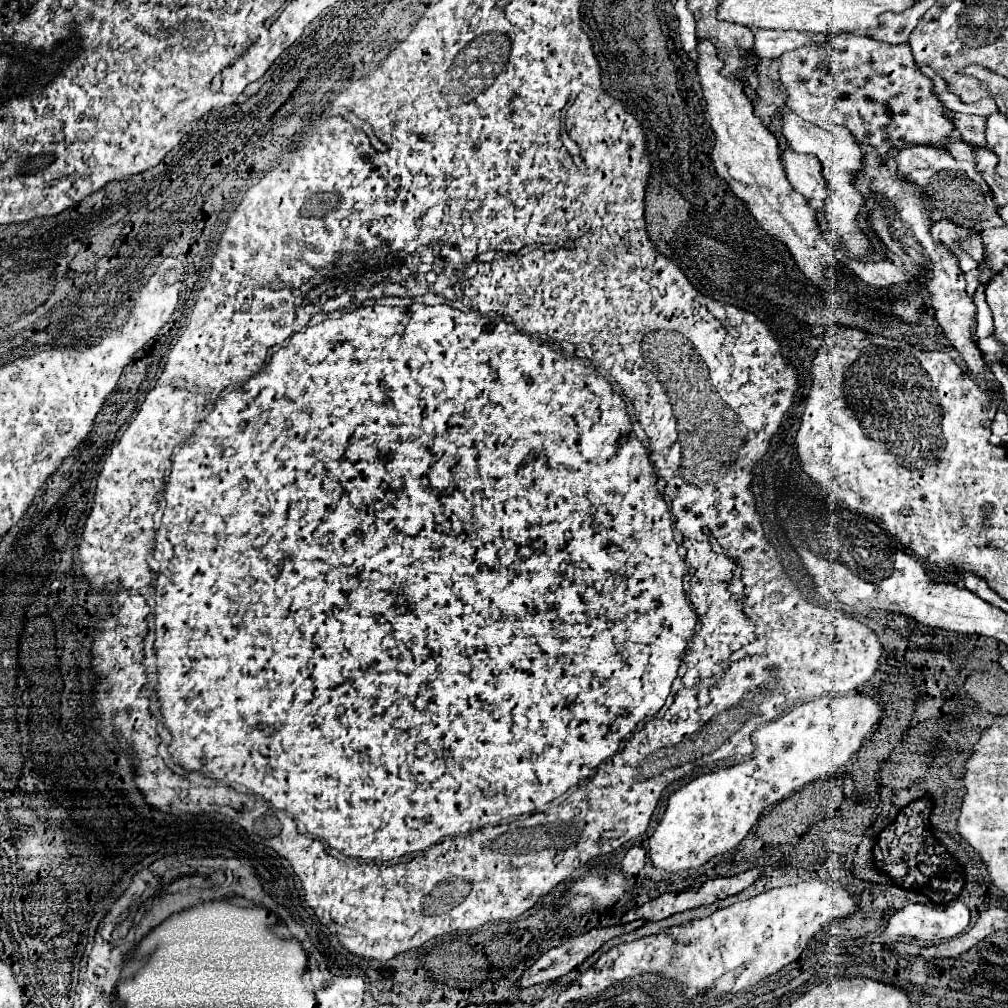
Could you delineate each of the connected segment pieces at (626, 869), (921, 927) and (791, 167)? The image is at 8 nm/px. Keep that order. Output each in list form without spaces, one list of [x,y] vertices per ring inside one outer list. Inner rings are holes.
[[[631,847],[631,849],[627,851],[627,855],[625,855],[625,859],[621,861],[621,871],[623,871],[623,875],[627,875],[627,877],[637,875],[637,873],[643,869],[645,861],[647,861],[645,849],[643,849],[643,847]]]
[[[951,901],[949,905],[911,903],[889,919],[883,937],[893,935],[919,941],[951,939],[967,929],[969,917],[971,913],[963,901]]]
[[[791,149],[783,151],[781,159],[785,165],[785,175],[797,193],[823,203],[831,197],[831,189],[821,173],[819,159],[815,159],[813,155],[795,153]]]

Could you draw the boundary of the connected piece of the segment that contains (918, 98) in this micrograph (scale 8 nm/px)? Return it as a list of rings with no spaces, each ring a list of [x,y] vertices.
[[[843,33],[837,37],[829,37],[827,45],[823,47],[799,47],[795,51],[789,51],[781,55],[779,61],[781,83],[789,95],[785,103],[791,111],[797,111],[801,119],[809,123],[823,125],[825,121],[831,121],[835,125],[847,127],[861,145],[879,147],[881,143],[889,143],[895,151],[913,145],[937,147],[937,143],[943,145],[953,135],[953,123],[951,119],[943,117],[945,107],[933,95],[931,79],[917,71],[915,61],[911,57],[911,47],[907,43],[889,45],[877,43],[869,37],[855,37]]]

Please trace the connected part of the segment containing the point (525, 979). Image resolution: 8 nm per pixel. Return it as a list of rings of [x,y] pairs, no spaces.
[[[639,919],[639,921],[633,921],[633,923],[615,925],[615,927],[603,927],[603,929],[591,929],[591,931],[587,931],[587,933],[583,933],[583,935],[577,935],[577,937],[565,941],[563,945],[551,949],[549,953],[543,953],[543,957],[539,957],[539,959],[521,975],[521,979],[515,983],[515,987],[517,987],[517,989],[527,989],[527,987],[533,987],[533,985],[539,985],[539,983],[555,981],[557,977],[563,977],[563,975],[567,975],[569,971],[577,969],[577,967],[579,967],[587,957],[591,957],[605,941],[609,941],[609,939],[613,939],[613,937],[617,937],[617,935],[635,931],[635,929],[639,929],[643,923],[645,923],[645,921]]]

